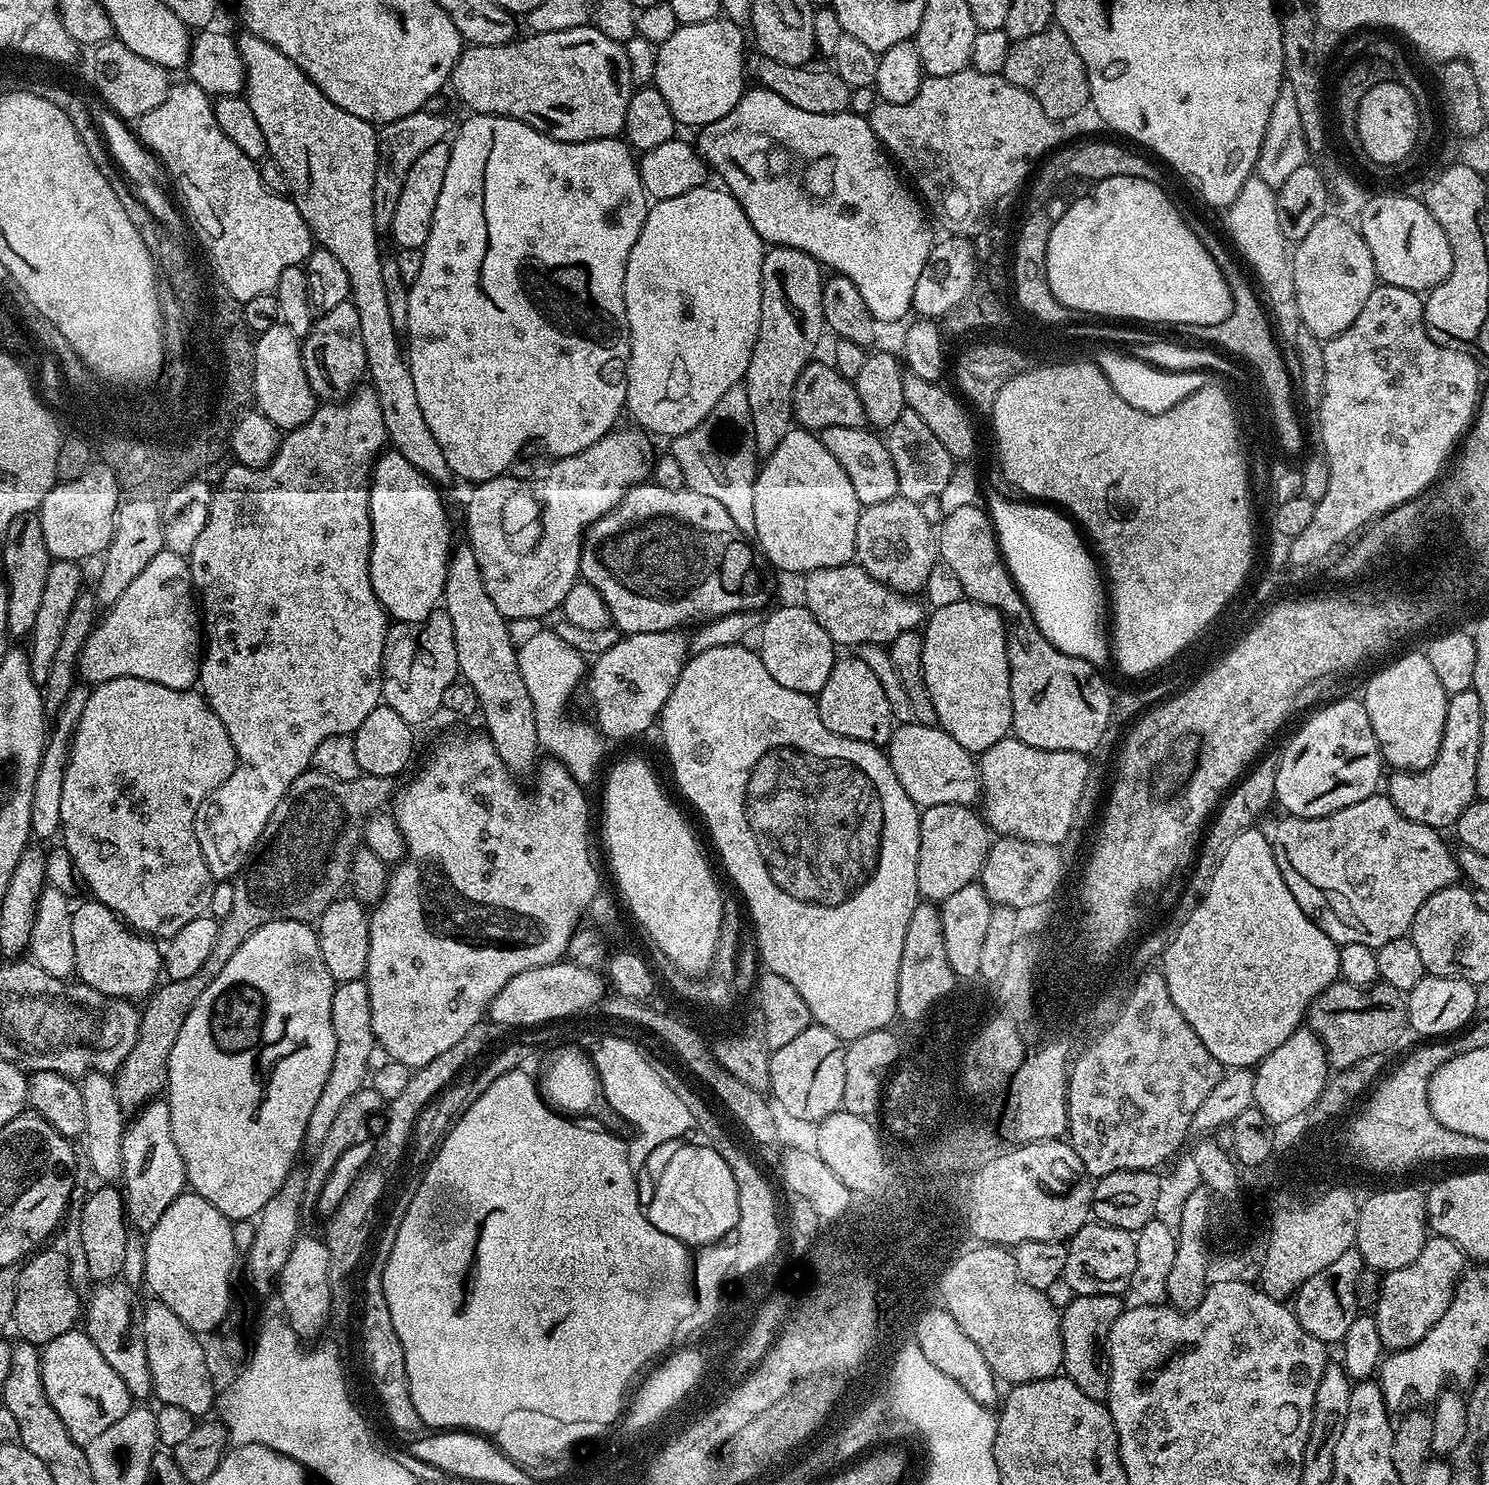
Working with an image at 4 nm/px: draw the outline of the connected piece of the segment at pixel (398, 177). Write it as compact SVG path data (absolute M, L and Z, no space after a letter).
M421 110L406 114L406 118L398 118L379 129L376 137L378 158L374 170L374 226L377 230L391 229L394 210L398 207L398 198L402 195L402 182L406 182L410 166L418 162L418 154L422 154L422 150L430 150L430 146L441 143L449 135L446 117L447 115L438 112Z

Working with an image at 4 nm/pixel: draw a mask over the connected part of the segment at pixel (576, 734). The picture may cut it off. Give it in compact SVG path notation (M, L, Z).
M550 628L534 633L523 644L521 642L516 657L530 702L533 703L535 729L541 749L548 750L553 759L564 764L576 781L587 784L593 780L604 756L605 741L595 725L570 720L566 716L568 704L586 676L585 657Z

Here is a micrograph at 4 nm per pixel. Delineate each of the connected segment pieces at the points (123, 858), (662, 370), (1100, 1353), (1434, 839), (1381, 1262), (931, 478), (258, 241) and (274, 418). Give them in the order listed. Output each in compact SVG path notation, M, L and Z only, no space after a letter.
M114 678L107 680L101 684L95 685L89 694L89 701L86 702L86 708L82 711L80 721L77 722L76 730L72 736L71 755L68 761L68 767L65 770L64 781L62 782L62 802L61 802L61 824L59 835L62 839L62 845L68 851L72 859L73 866L77 877L89 888L91 899L97 900L98 903L104 904L110 911L115 912L125 924L134 932L139 932L142 936L149 938L167 938L178 934L178 930L182 930L182 926L186 926L186 922L194 922L194 918L205 915L209 911L208 903L212 900L212 887L214 881L210 870L206 866L206 862L202 858L202 850L198 846L198 838L194 838L194 818L198 806L202 806L204 799L214 791L218 786L222 786L226 782L226 778L230 778L230 774L236 768L236 751L234 750L234 742L230 742L230 734L226 734L226 726L222 726L222 718L218 718L218 714L214 714L214 710L210 707L207 700L199 691L189 690L186 688L171 688L170 686L162 686L158 682L146 682L146 678Z
M701 186L686 194L678 194L678 198L655 201L648 209L648 217L638 234L638 242L634 242L634 250L630 250L630 258L626 262L624 297L630 334L630 362L624 402L627 415L632 415L645 433L653 432L656 436L675 438L694 430L694 426L704 421L706 414L710 414L710 410L718 406L722 394L726 394L726 390L737 387L743 381L750 366L750 354L754 354L754 342L758 342L758 326L762 318L762 262L766 245L760 239L758 230L750 226L750 218L746 218L738 201L723 187L708 187Z
M1106 1293L1093 1296L1073 1295L1072 1300L1060 1313L1060 1333L1062 1334L1062 1350L1064 1362L1063 1375L1086 1394L1086 1398L1104 1402L1108 1399L1108 1335L1110 1326L1122 1311L1121 1297Z
M1373 794L1367 796L1362 802L1354 802L1354 806L1346 806L1334 814L1326 814L1318 818L1285 815L1283 819L1278 821L1276 829L1270 832L1274 858L1278 862L1278 870L1282 870L1282 878L1286 882L1286 886L1290 886L1290 894L1294 894L1294 902L1298 902L1298 906L1302 906L1304 913L1338 946L1342 944L1361 944L1362 946L1378 949L1386 942L1405 935L1411 929L1414 914L1418 914L1422 902L1426 902L1426 898L1430 898L1430 894L1438 894L1438 890L1451 888L1461 879L1460 867L1456 864L1453 849L1451 847L1448 849L1447 842L1440 837L1443 835L1435 828L1422 826L1418 822L1410 822L1410 818L1398 814L1394 802L1390 802L1387 795Z
M1384 1188L1360 1204L1354 1247L1371 1271L1387 1274L1394 1270L1402 1270L1402 1266L1410 1266L1410 1262L1414 1262L1414 1258L1422 1254L1422 1246L1429 1236L1428 1206L1423 1191L1419 1192L1416 1188Z
M904 409L894 426L887 429L886 443L891 461L894 462L895 474L898 476L900 496L916 503L939 497L950 479L950 474L953 473L956 462L922 418L916 412Z
M173 83L162 103L135 121L134 131L140 143L160 161L163 171L178 182L178 190L186 194L187 214L202 237L203 251L204 248L208 251L207 259L215 275L225 284L226 290L241 302L258 298L258 294L275 289L282 270L303 265L314 247L312 232L302 214L298 214L296 203L287 195L270 191L262 182L257 161L246 158L246 154L222 134L218 118L214 118L213 97L197 84L183 83Z
M278 322L254 340L255 360L252 366L252 386L255 407L274 426L281 430L291 430L302 426L313 416L318 407L315 394L310 390L306 370L300 357L301 337L296 336L288 325Z

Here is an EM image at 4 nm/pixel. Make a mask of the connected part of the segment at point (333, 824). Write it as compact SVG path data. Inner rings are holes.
M309 770L303 772L286 790L282 802L274 806L274 814L270 814L268 825L263 834L263 839L268 840L269 848L257 858L256 864L249 863L239 876L235 877L232 888L232 901L228 904L228 913L220 920L220 929L214 938L214 946L210 950L210 958L202 962L202 970L198 974L190 974L190 978L181 980L168 980L161 983L147 997L140 1014L140 1029L138 1038L134 1042L134 1050L122 1062L122 1066L114 1073L116 1081L116 1097L125 1113L132 1114L144 1107L145 1104L157 1099L165 1091L168 1083L168 1059L170 1050L174 1050L174 1042L178 1038L178 1030L182 1030L182 1022L186 1022L186 1014L198 1002L202 990L218 978L222 966L266 922L275 920L303 920L316 922L325 910L345 891L349 883L352 856L362 844L362 829L367 817L373 815L384 803L391 801L394 796L393 781L386 776L365 776L363 774L356 780L339 780L330 778L326 774Z

